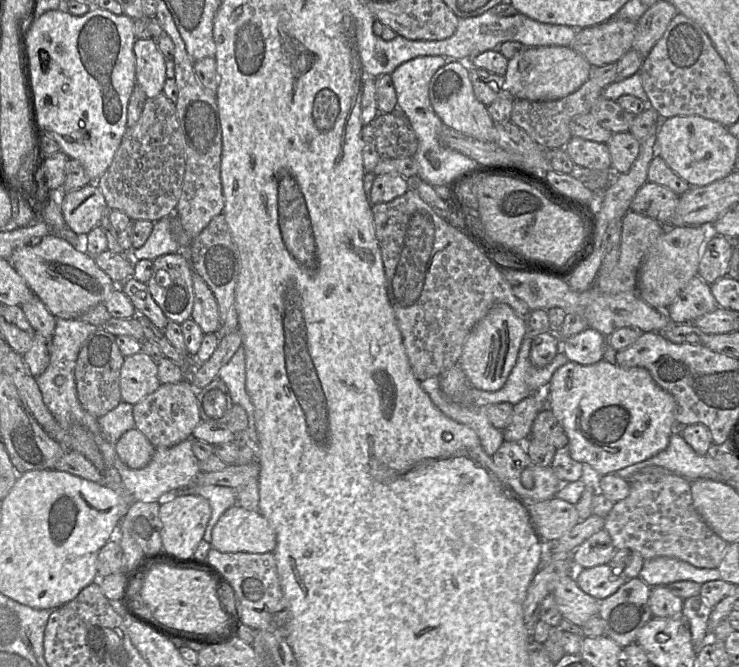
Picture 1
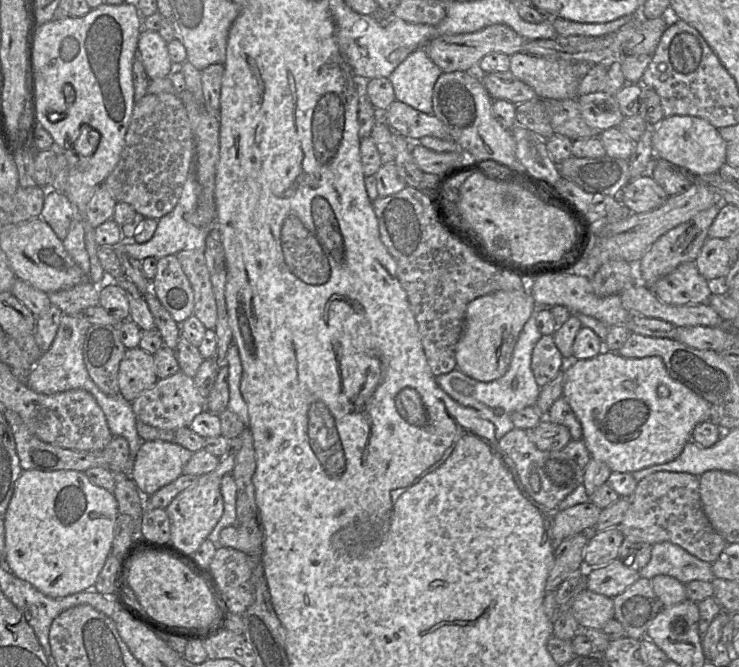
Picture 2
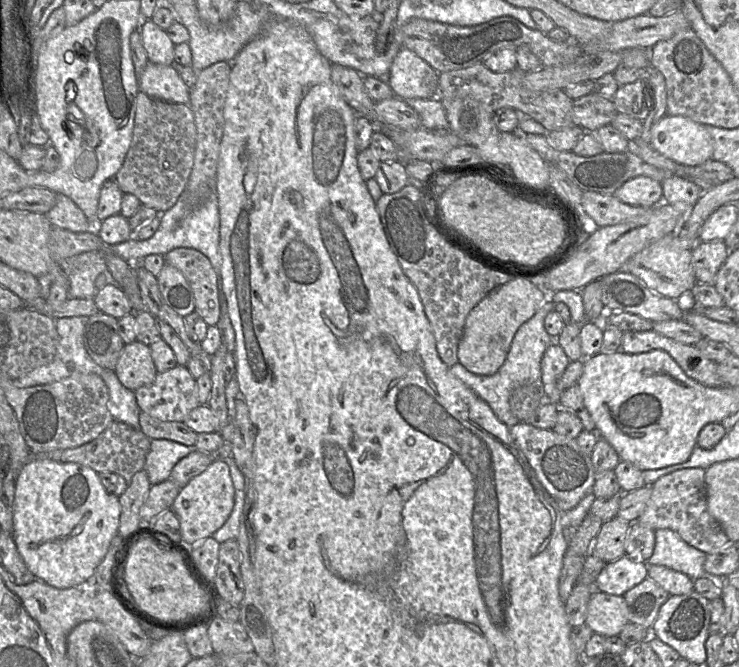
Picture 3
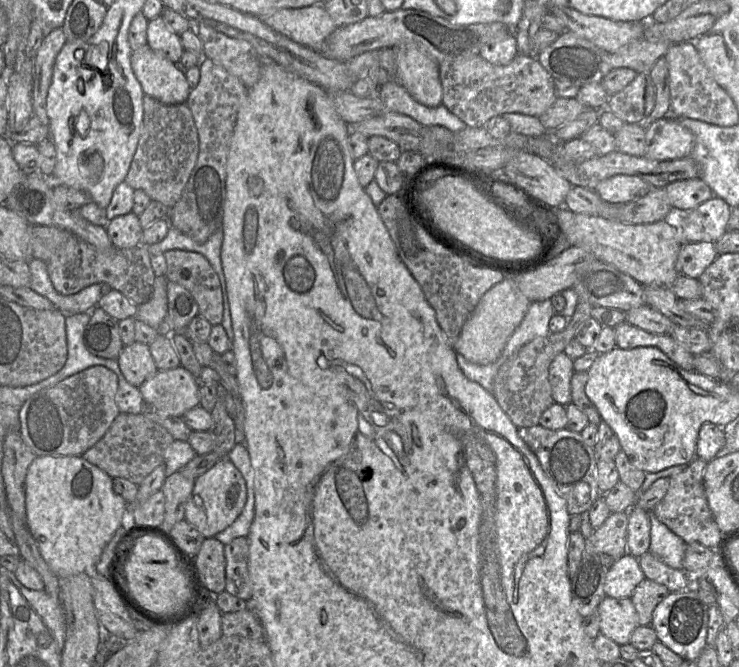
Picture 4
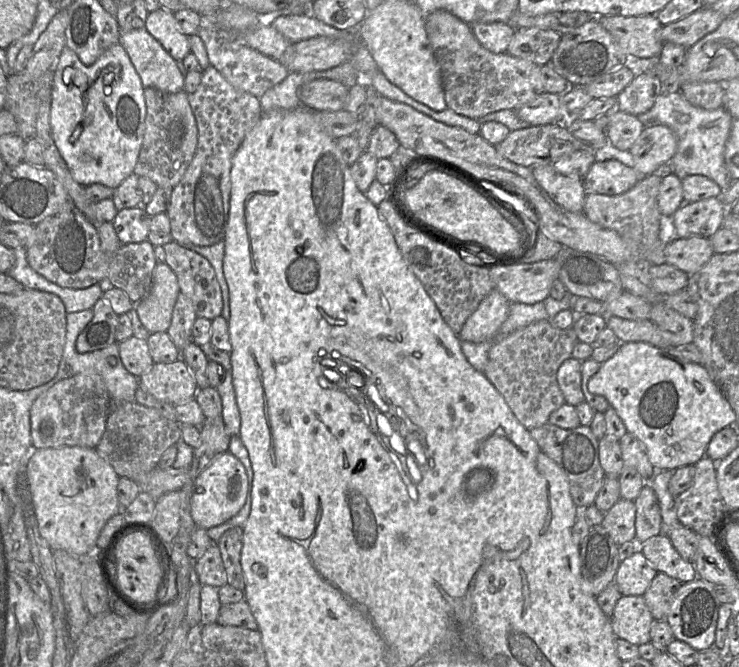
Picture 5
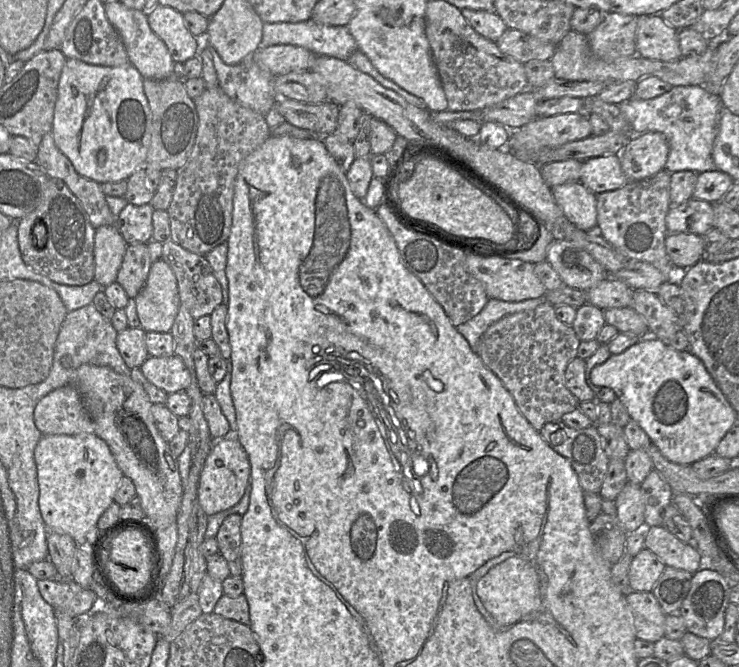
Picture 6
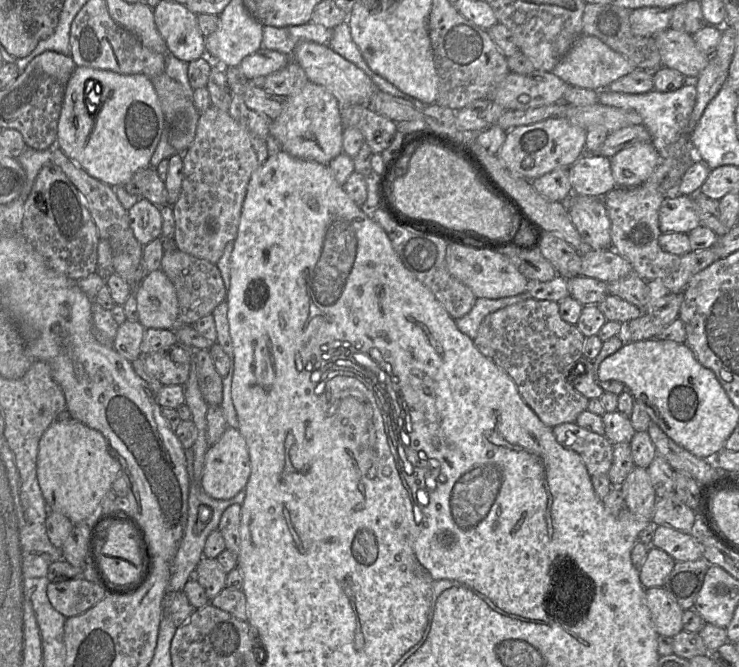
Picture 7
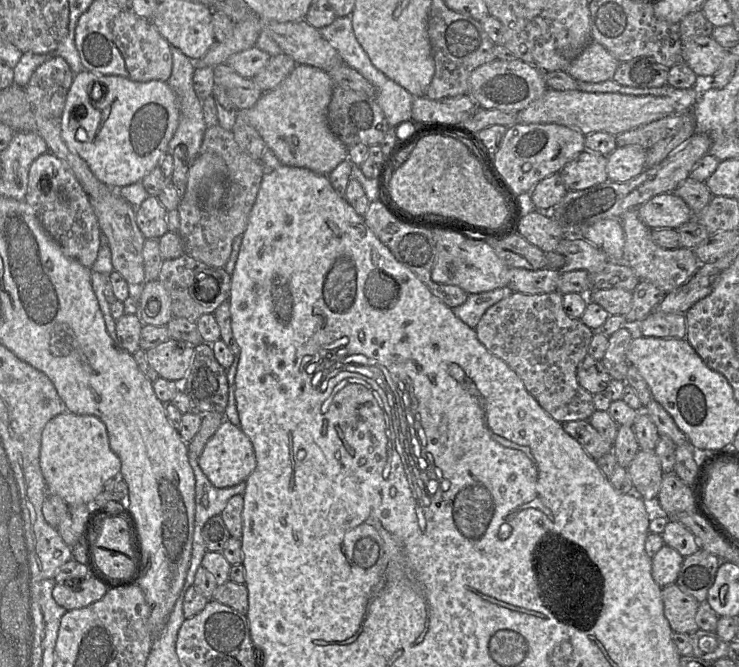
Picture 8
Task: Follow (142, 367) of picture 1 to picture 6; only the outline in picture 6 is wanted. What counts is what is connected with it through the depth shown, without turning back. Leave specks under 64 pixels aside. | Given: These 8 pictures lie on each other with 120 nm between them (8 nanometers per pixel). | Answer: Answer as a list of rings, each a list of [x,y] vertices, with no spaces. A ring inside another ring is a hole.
[[[126,328],[117,335],[116,346],[128,368],[140,367],[149,357],[143,328]]]

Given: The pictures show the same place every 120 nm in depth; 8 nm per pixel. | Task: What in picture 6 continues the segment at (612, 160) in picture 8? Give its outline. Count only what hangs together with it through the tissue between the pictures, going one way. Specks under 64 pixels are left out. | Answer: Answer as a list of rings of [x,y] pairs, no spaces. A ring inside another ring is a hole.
[[[645,132],[633,135],[616,155],[627,180],[638,181],[665,170],[668,154],[668,141],[662,133]]]

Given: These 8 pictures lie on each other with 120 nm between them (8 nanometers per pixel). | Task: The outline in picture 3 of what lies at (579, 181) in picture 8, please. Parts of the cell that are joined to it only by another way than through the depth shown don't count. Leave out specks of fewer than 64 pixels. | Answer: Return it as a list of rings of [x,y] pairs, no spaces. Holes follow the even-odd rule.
[[[647,176],[627,180],[613,195],[626,204],[645,208],[655,207],[663,202],[661,183]]]

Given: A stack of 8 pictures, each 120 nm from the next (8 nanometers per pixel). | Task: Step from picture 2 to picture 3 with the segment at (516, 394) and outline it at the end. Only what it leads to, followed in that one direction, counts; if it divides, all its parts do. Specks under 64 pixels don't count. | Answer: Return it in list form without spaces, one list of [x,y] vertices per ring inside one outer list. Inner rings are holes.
[[[546,301],[540,309],[526,322],[524,322],[514,335],[510,350],[505,362],[493,375],[478,375],[467,370],[457,362],[450,367],[451,373],[470,387],[480,398],[486,401],[500,421],[509,428],[520,423],[513,414],[509,398],[514,389],[526,384],[541,380],[541,360],[548,346],[554,343],[557,337],[548,334],[544,327],[547,314],[554,309],[553,301]]]

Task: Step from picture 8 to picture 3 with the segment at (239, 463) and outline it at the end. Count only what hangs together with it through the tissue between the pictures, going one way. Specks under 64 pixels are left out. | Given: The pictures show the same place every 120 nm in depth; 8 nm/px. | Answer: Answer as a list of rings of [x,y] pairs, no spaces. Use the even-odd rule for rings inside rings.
[[[213,461],[204,472],[181,488],[171,506],[180,523],[182,542],[192,547],[211,537],[227,521],[234,499],[235,490],[228,464],[224,461]]]

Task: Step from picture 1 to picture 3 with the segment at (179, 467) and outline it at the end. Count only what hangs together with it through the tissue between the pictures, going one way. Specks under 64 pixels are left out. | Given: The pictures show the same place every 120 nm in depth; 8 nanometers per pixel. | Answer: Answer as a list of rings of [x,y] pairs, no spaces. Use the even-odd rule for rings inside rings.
[[[167,439],[151,440],[143,469],[146,471],[151,485],[169,479],[174,466],[194,450],[195,446],[188,447]]]

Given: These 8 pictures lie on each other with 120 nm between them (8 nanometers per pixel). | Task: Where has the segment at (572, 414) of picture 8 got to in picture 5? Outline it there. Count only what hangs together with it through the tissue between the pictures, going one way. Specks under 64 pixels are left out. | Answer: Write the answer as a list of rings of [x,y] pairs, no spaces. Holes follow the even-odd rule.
[[[544,319],[515,330],[491,346],[484,374],[504,397],[518,421],[528,430],[548,423],[550,414],[566,403],[557,381],[557,371],[566,359],[572,357],[577,342],[573,327],[560,329],[553,326],[549,319]]]

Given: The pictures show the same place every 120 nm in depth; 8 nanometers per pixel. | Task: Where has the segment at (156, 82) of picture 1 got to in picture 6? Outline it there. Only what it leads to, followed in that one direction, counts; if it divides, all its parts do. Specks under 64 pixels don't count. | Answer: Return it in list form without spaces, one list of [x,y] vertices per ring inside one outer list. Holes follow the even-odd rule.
[[[156,5],[148,11],[152,31],[166,44],[174,62],[185,63],[204,48],[204,38],[193,36],[184,24],[183,14],[167,6]]]

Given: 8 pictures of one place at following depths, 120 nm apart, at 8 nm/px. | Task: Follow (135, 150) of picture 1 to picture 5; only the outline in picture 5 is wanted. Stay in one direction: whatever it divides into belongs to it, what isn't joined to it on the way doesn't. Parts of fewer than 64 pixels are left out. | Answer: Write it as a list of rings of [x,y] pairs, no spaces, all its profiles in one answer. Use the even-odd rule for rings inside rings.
[[[144,88],[146,119],[143,143],[133,173],[151,179],[158,187],[174,188],[190,165],[198,143],[198,128],[185,90],[166,93]]]

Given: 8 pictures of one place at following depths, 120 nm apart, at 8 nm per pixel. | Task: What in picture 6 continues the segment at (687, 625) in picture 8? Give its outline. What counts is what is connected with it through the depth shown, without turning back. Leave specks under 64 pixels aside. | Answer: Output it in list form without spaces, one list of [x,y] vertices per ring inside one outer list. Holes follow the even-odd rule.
[[[631,592],[626,595],[632,612],[636,638],[655,643],[664,637],[666,614],[652,592]]]

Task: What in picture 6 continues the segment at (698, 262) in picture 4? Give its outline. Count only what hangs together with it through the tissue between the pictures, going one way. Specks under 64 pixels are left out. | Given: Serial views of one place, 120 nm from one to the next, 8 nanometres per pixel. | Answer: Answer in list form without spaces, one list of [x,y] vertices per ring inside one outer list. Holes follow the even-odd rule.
[[[669,233],[665,247],[674,266],[683,270],[697,264],[706,254],[703,236],[691,233]]]

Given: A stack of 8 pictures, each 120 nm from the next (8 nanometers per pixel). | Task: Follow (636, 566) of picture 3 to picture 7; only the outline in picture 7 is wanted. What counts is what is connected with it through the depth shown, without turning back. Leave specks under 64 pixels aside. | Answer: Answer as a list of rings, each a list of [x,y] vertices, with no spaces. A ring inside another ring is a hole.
[[[651,547],[644,564],[639,569],[639,578],[644,588],[663,587],[676,561],[664,550]]]

